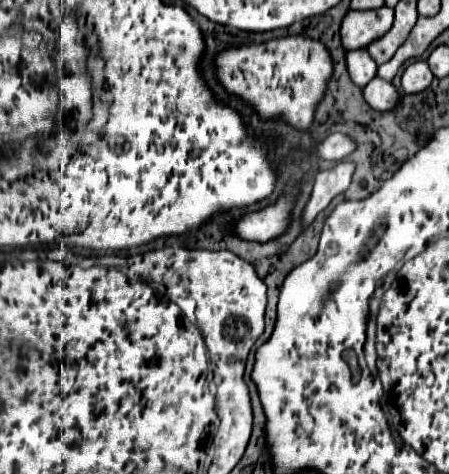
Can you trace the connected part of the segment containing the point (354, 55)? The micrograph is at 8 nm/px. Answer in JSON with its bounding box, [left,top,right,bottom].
[347,49,377,87]

